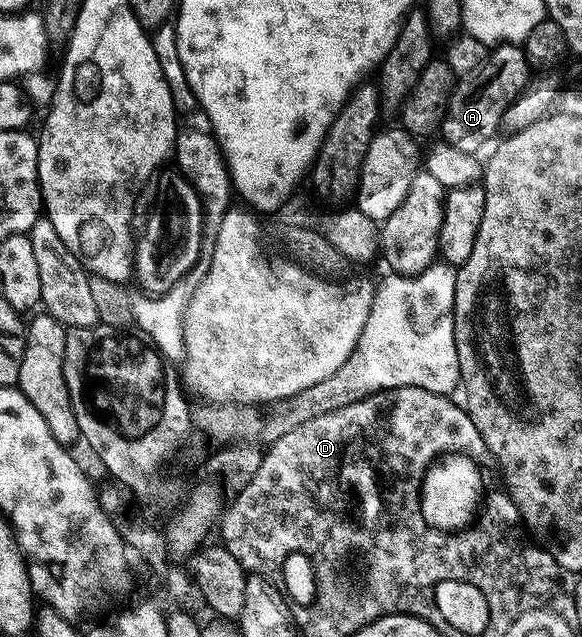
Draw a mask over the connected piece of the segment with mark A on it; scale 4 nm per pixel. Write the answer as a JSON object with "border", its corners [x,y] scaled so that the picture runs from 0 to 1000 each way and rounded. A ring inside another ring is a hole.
{"border":[[[861,68],[851,72],[813,115],[785,126],[763,182],[761,220],[787,231],[787,237],[823,242],[825,232],[852,207],[861,207],[869,174],[909,132],[907,115],[911,116],[911,104],[892,69]]]}

